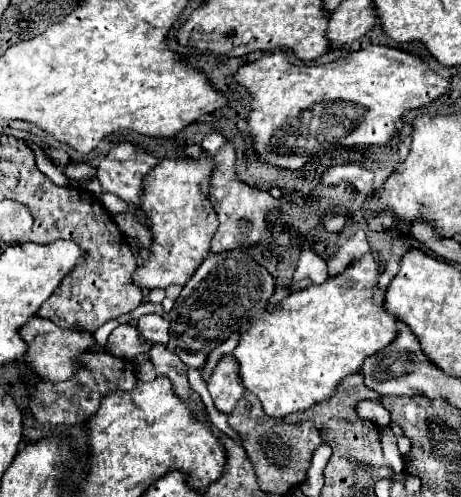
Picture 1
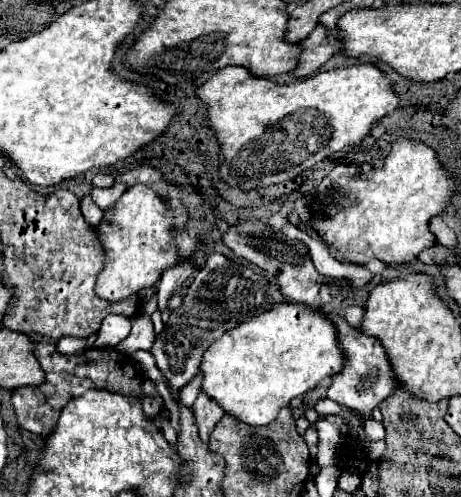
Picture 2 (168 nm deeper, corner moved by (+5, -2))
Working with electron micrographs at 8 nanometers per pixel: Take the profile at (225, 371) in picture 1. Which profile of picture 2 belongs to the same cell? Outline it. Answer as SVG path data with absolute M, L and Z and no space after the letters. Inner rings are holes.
M202 394L196 398L196 402L192 404L194 414L196 414L196 424L200 428L200 438L204 438L204 442L208 442L208 436L212 432L212 428L216 426L216 422L224 416L224 410L220 408L220 404L216 404L212 398L208 398L208 394Z

